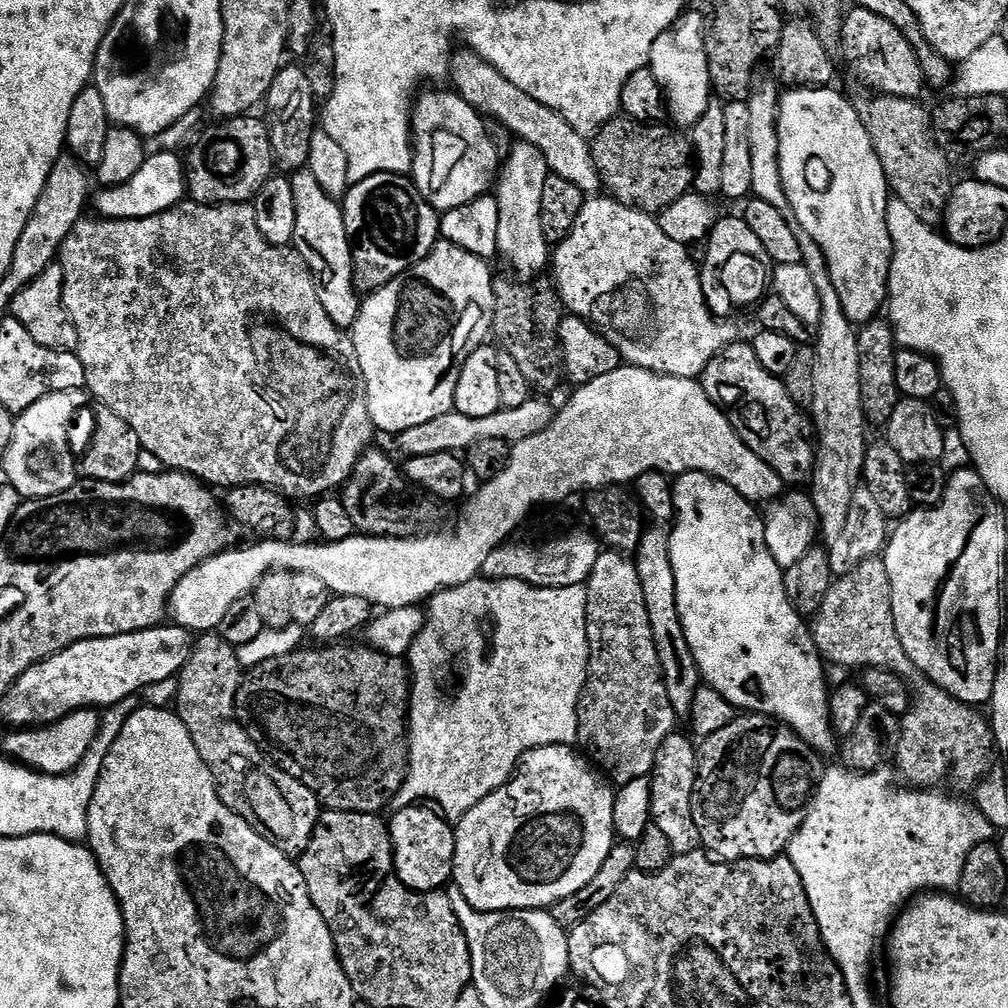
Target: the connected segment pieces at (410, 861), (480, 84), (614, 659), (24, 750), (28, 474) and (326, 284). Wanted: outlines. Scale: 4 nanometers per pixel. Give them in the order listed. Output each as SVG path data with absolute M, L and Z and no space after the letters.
M413 806L411 808L401 808L395 813L396 817L391 817L390 831L392 834L392 857L396 863L396 873L398 878L411 892L434 892L443 889L452 880L452 867L454 866L454 854L456 853L456 833L453 825L435 807L432 806Z
M471 50L463 51L457 51L450 60L450 82L451 85L454 84L452 86L458 95L467 104L472 105L477 112L497 119L502 126L508 127L517 141L524 141L536 146L545 155L546 162L549 163L551 171L555 175L566 178L568 182L574 182L574 186L578 186L585 194L595 193L592 191L598 186L601 187L602 177L599 170L596 169L596 160L592 157L591 143L585 137L579 136L570 126L570 122L566 122L566 118L562 118L557 112L546 106L542 106L542 102L530 98L530 94L526 94L526 90L518 90L518 86L514 86L514 82L502 78L502 74L490 61L483 60Z
M601 551L586 585L586 603L588 679L584 681L584 693L581 694L580 705L576 708L580 731L578 740L581 745L584 743L583 751L617 785L623 786L634 782L634 778L653 775L658 750L677 727L678 717L666 694L666 682L662 666L658 662L654 630L650 630L650 614L646 614L646 598L642 598L642 582L638 578L635 559L620 551Z
M80 708L63 716L54 724L29 726L19 730L8 730L4 736L3 755L21 763L26 768L34 768L37 772L45 772L51 776L64 776L72 772L86 758L92 749L92 743L100 733L102 716L95 708Z
M84 388L55 392L46 394L46 398L38 398L34 406L16 416L14 438L6 454L6 474L8 484L18 490L21 498L50 498L76 484L78 460L75 455L72 457L68 431L72 428L72 419L87 406L88 400L90 396Z
M310 171L295 173L291 181L294 186L294 204L298 210L294 251L304 259L316 277L320 301L322 306L326 306L326 314L330 314L338 327L351 329L360 313L362 296L358 291L358 272L352 263L352 241L346 234L341 201L328 194Z

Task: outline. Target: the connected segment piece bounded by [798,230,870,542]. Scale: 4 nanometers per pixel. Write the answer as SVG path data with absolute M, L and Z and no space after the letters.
M803 230L798 231L798 244L802 246L804 265L816 280L818 294L822 298L822 318L815 325L816 361L814 362L814 398L810 405L810 420L814 425L814 436L818 441L816 448L816 467L812 469L810 477L810 495L814 506L818 510L820 530L823 539L835 542L840 539L842 530L846 526L846 518L850 518L850 498L854 498L854 490L861 487L864 474L864 451L870 443L869 437L864 437L866 421L862 406L862 382L860 381L860 355L858 354L858 328L846 318L846 310L842 306L842 298L838 298L838 290L828 274L828 262L824 259L824 251Z

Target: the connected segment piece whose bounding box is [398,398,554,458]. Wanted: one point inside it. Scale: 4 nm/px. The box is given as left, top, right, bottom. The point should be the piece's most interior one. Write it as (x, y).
(453, 432)

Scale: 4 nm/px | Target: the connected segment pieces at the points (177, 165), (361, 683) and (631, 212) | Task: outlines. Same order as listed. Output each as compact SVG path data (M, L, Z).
M156 152L145 159L142 170L124 182L122 186L113 188L101 187L100 193L95 193L94 208L105 220L141 220L169 212L181 203L186 196L186 164L172 152Z
M328 646L324 652L304 652L297 650L284 657L272 658L262 662L245 675L236 695L236 714L241 724L247 728L255 744L261 745L268 753L271 763L276 764L286 774L290 774L298 782L305 784L319 798L325 809L334 812L371 812L383 813L387 804L391 805L408 777L408 741L410 739L410 693L414 683L408 677L405 661L399 656L388 656L377 652L374 648L344 648L348 646Z
M596 198L585 199L582 210L578 214L578 222L574 222L572 232L564 240L559 241L555 245L554 255L551 257L551 267L556 267L556 284L560 303L571 315L581 316L587 320L589 324L595 326L599 331L608 337L617 349L619 349L621 357L633 368L646 368L652 372L661 372L664 376L678 376L687 380L696 380L703 377L706 366L717 356L724 348L728 348L731 344L737 343L736 328L728 318L717 318L711 310L708 309L708 300L704 296L704 284L700 280L701 269L692 261L692 256L687 247L678 242L674 242L674 238L668 238L659 219L653 213L641 212L639 208L632 208L628 204L621 204L615 198L607 198L608 200L592 200Z

